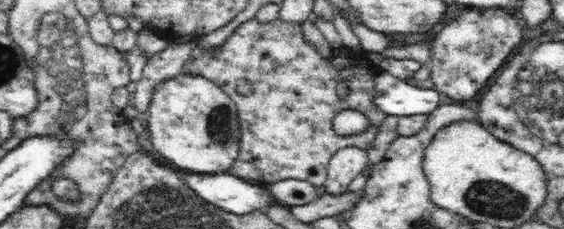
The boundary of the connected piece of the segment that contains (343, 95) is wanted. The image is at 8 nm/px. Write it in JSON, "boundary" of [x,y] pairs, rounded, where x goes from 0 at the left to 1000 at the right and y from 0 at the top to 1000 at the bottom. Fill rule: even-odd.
{"boundary":[[[449,74],[420,114],[394,192],[376,201],[367,218],[349,218],[346,236],[335,253],[332,284],[326,297],[326,314],[337,319],[337,328],[355,328],[365,336],[369,349],[379,354],[379,362],[388,371],[399,406],[404,406],[404,419],[411,424],[411,437],[418,450],[418,472],[424,485],[420,520],[427,550],[426,681],[422,681],[422,699],[436,703],[436,712],[450,721],[450,729],[461,747],[465,782],[477,803],[489,799],[496,786],[525,777],[525,786],[539,786],[548,803],[553,803],[553,812],[562,825],[576,803],[580,786],[580,734],[596,664],[606,646],[638,646],[652,655],[652,646],[663,629],[663,607],[667,585],[670,585],[672,550],[681,533],[681,520],[688,498],[677,489],[665,450],[665,410],[668,406],[665,341],[667,328],[676,314],[674,297],[651,288],[647,262],[640,262],[640,249],[631,249],[631,223],[626,223],[629,240],[621,253],[612,293],[598,297],[589,279],[589,223],[585,227],[587,245],[573,249],[553,188],[539,170],[537,148],[534,105],[525,105],[523,96],[502,96],[502,87],[496,87],[495,79],[489,79],[489,87],[479,87],[479,96],[461,96],[454,74]],[[426,349],[440,349],[440,358],[450,367],[454,410],[450,410],[447,428],[429,428],[429,419],[418,410],[418,358],[426,358]],[[599,371],[606,371],[610,402],[601,402],[601,393],[598,393]],[[606,480],[631,480],[631,489],[645,498],[645,507],[652,515],[652,528],[656,528],[656,550],[652,550],[645,576],[637,576],[635,585],[624,585],[621,594],[605,594],[605,585],[599,585],[590,563],[590,524],[596,498],[606,489]]]}

